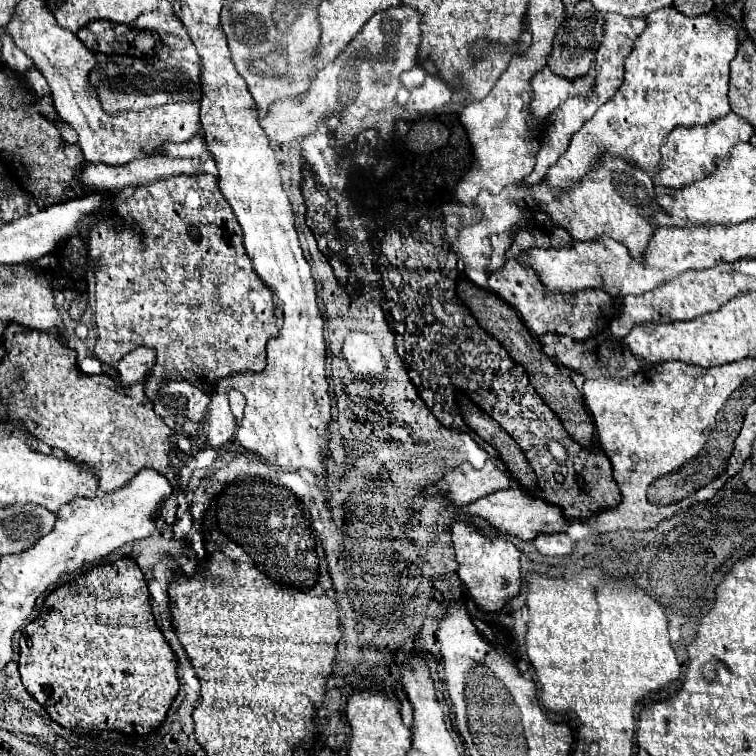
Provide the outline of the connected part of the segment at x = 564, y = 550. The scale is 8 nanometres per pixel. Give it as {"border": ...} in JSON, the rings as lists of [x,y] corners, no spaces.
{"border":[[[539,534],[533,542],[543,556],[569,556],[575,548],[567,534]]]}

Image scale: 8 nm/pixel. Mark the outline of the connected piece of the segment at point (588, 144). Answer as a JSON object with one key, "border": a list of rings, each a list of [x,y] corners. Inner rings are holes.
{"border":[[[673,6],[661,8],[657,12],[651,12],[651,16],[645,18],[647,28],[643,34],[635,40],[631,54],[625,58],[625,80],[615,92],[615,96],[605,102],[591,120],[573,136],[569,150],[553,164],[547,172],[547,182],[557,188],[565,190],[579,182],[583,174],[587,174],[591,168],[597,166],[599,152],[611,152],[613,156],[621,156],[625,160],[631,160],[631,164],[643,168],[653,178],[659,170],[661,160],[661,144],[663,138],[681,126],[695,126],[695,124],[711,124],[721,116],[727,116],[731,112],[727,90],[729,90],[729,64],[735,58],[735,52],[739,48],[737,44],[737,24],[733,20],[725,18],[719,20],[715,12],[703,14],[703,16],[683,16]]]}

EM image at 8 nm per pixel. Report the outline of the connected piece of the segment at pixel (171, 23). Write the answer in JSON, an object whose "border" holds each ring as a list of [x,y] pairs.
{"border":[[[155,10],[155,12],[145,12],[143,16],[139,16],[139,20],[135,20],[135,26],[139,30],[151,30],[157,34],[177,34],[177,30],[183,24],[177,16],[163,14],[163,12]]]}

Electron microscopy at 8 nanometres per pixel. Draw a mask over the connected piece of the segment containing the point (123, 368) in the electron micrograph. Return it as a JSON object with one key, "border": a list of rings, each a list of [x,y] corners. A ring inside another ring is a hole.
{"border":[[[137,348],[133,352],[129,352],[127,356],[123,356],[117,364],[117,372],[121,376],[121,384],[123,386],[131,386],[139,380],[143,380],[143,376],[153,368],[155,364],[155,352],[153,348]]]}

